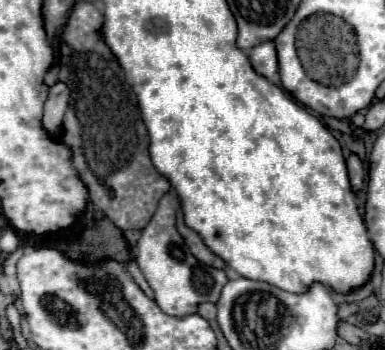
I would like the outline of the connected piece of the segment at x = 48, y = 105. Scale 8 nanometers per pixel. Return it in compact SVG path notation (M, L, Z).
M56 83L54 87L50 87L48 91L48 99L44 103L44 115L42 115L42 127L48 135L52 135L54 139L60 137L62 131L62 117L66 111L66 103L70 97L70 89L64 83Z

